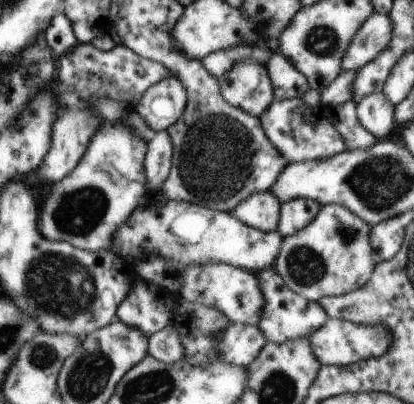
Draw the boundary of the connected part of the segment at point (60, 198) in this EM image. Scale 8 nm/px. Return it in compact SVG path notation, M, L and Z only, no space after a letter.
M121 123L102 124L93 136L88 151L78 168L70 176L57 183L40 209L39 234L46 241L68 242L76 249L89 252L106 251L113 244L115 233L122 228L140 205L148 191L148 175L145 173L146 141L138 139Z

